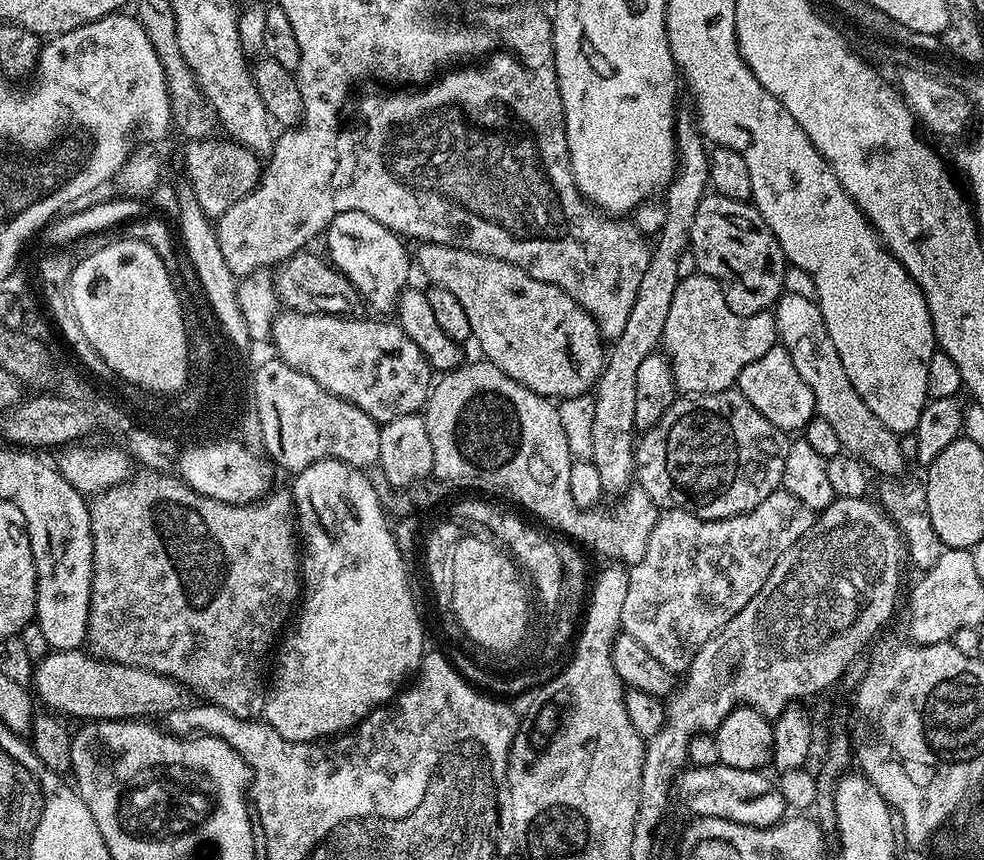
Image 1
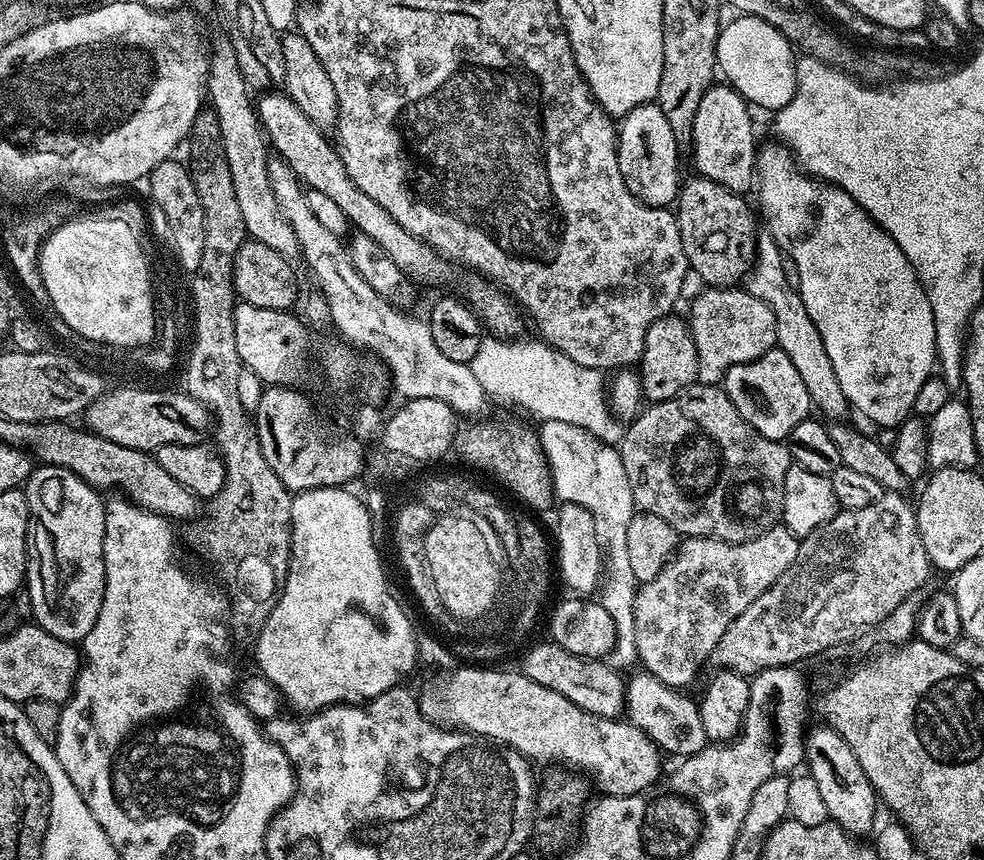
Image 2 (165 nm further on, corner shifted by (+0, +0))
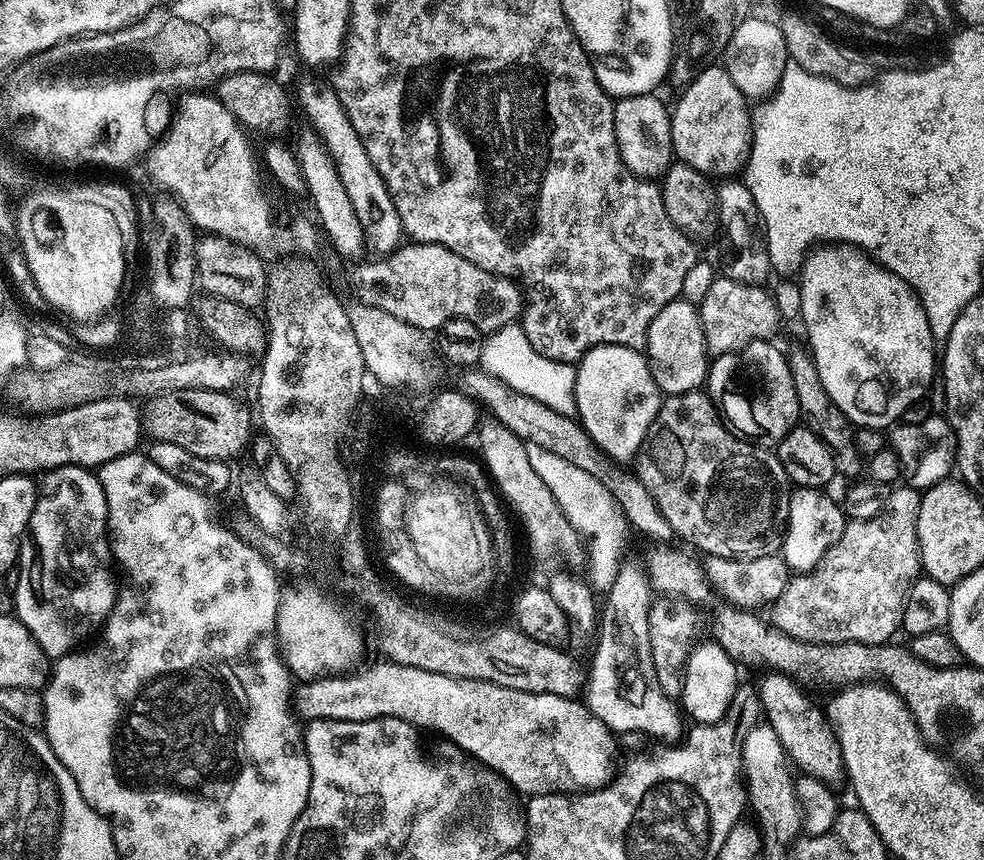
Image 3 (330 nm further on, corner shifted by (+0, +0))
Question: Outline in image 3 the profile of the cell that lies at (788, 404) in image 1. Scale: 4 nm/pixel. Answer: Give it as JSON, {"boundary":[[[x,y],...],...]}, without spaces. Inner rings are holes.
{"boundary":[[[752,340],[735,352],[719,353],[711,361],[706,392],[723,419],[741,437],[756,442],[779,442],[800,420],[798,394],[794,394],[787,355],[768,340]]]}

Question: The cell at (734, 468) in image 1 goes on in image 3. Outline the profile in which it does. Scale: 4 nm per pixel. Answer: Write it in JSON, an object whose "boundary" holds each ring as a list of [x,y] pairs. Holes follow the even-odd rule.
{"boundary":[[[703,391],[670,396],[661,403],[660,413],[640,449],[638,481],[653,496],[657,510],[670,522],[673,533],[698,551],[727,560],[774,556],[784,547],[794,488],[775,451],[764,448],[767,447],[737,435],[722,419],[712,397]]]}

